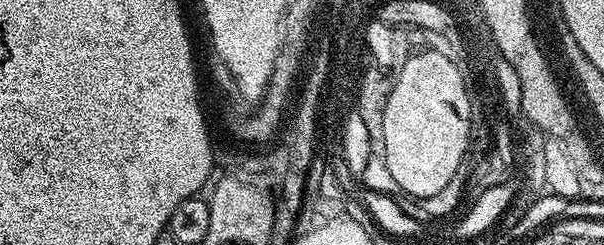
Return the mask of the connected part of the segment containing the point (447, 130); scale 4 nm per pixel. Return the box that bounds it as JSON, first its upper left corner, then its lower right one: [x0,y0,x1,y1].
[382,51,468,193]

